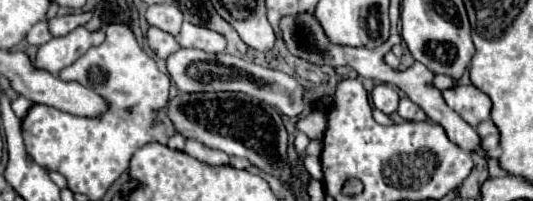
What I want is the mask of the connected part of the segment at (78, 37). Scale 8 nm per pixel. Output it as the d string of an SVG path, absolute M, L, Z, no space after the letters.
M76 27L74 31L70 31L70 35L56 37L40 45L34 65L38 69L50 71L52 75L58 75L64 67L72 65L80 55L84 55L88 47L100 45L102 41L104 41L102 31L86 31L84 27Z

